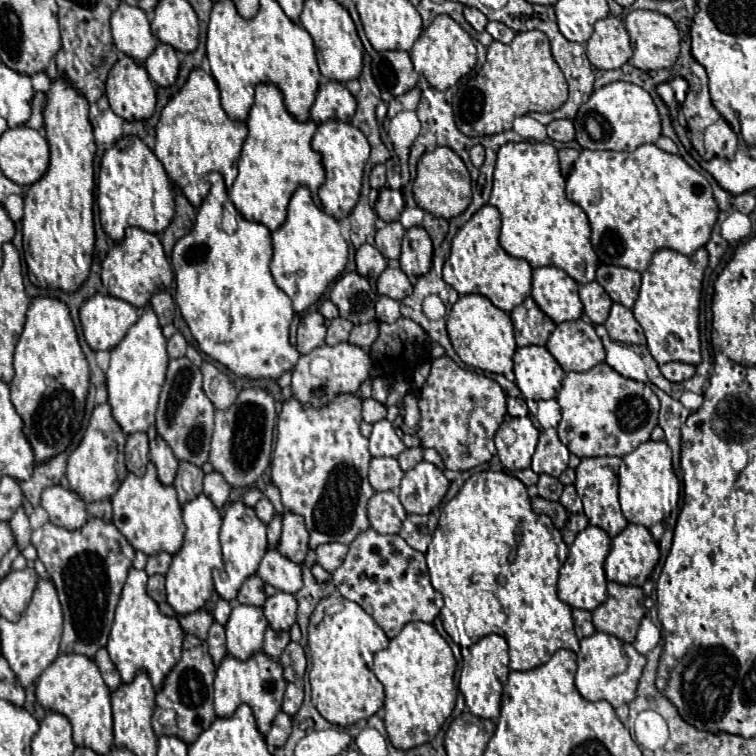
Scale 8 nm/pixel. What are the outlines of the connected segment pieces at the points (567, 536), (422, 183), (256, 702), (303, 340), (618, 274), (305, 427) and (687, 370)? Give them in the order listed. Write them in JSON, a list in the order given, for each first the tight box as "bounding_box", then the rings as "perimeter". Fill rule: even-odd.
[{"bounding_box":[563,513,589,546],"perimeter":[[[584,513],[569,516],[569,520],[567,520],[565,528],[563,528],[563,540],[565,540],[565,544],[571,546],[573,540],[575,540],[575,536],[577,536],[577,532],[584,530],[588,525],[589,521]]]},{"bounding_box":[413,146,471,218],"perimeter":[[[439,146],[433,152],[425,152],[417,164],[417,176],[413,181],[413,194],[419,208],[441,218],[459,216],[471,202],[471,178],[463,160],[447,146]]]},{"bounding_box":[213,652,287,736],"perimeter":[[[259,652],[245,662],[237,660],[233,656],[225,656],[225,660],[219,664],[217,674],[215,674],[215,702],[213,702],[213,708],[215,708],[217,716],[231,716],[231,712],[235,712],[235,708],[239,708],[239,704],[247,704],[253,710],[259,732],[263,736],[267,736],[267,732],[271,730],[273,718],[281,710],[285,688],[287,688],[287,682],[283,678],[281,664],[271,660],[267,654]]]},{"bounding_box":[297,310,325,354],"perimeter":[[[315,310],[303,316],[299,328],[297,328],[297,350],[301,354],[307,354],[319,346],[325,344],[325,326],[323,316]]]},{"bounding_box":[597,266,641,308],"perimeter":[[[599,266],[597,268],[597,282],[607,290],[613,302],[619,302],[631,308],[639,294],[641,274],[621,266]]]},{"bounding_box":[271,394,375,550],"perimeter":[[[341,394],[329,406],[315,410],[309,404],[301,406],[295,398],[283,404],[277,420],[277,442],[271,460],[271,482],[281,492],[283,506],[303,516],[309,532],[309,548],[315,550],[319,544],[341,542],[351,544],[363,530],[369,528],[367,502],[375,494],[367,480],[371,454],[367,450],[367,438],[359,432],[361,424],[361,398],[357,394]]]},{"bounding_box":[661,362,695,382],"perimeter":[[[667,362],[661,366],[661,372],[671,382],[683,382],[695,374],[695,366],[683,364],[683,362]]]}]

